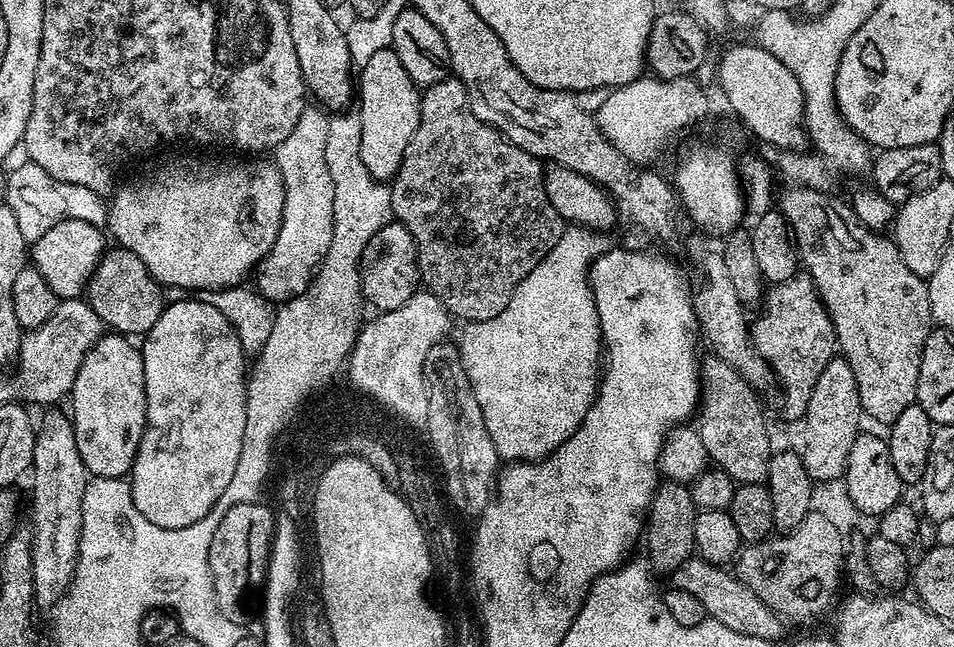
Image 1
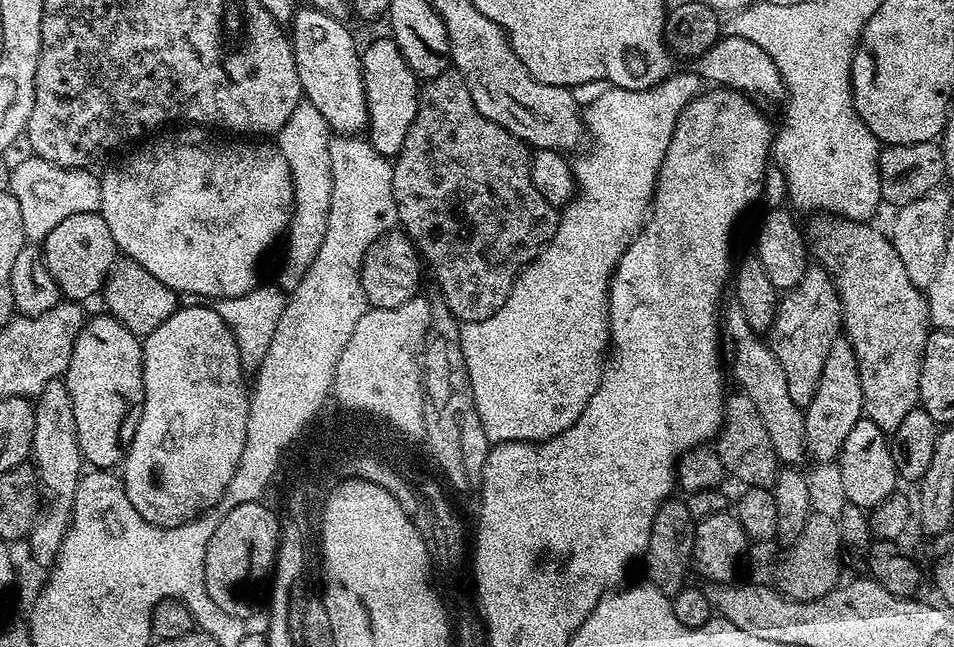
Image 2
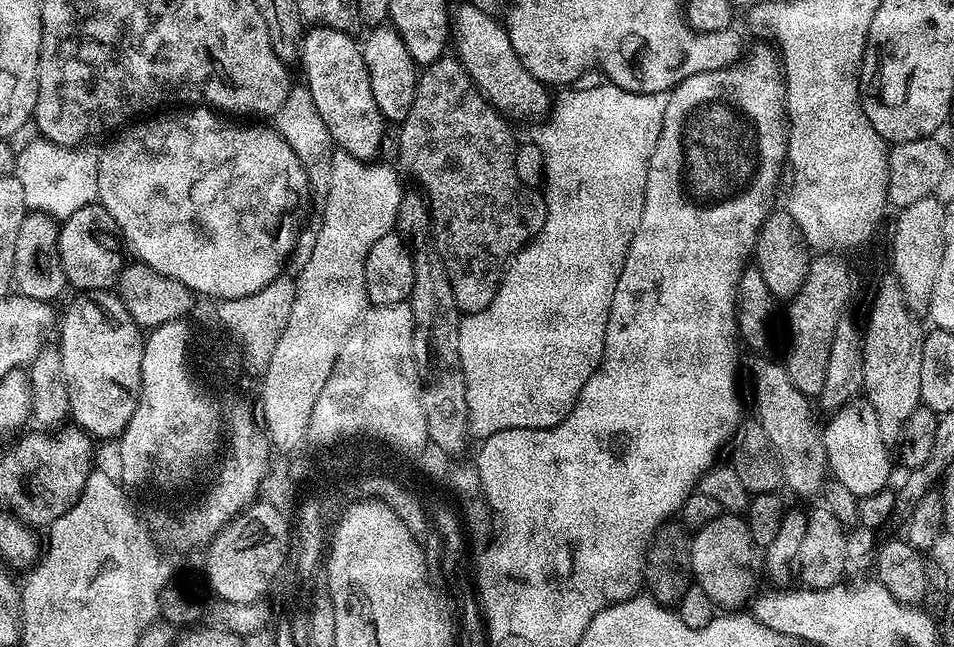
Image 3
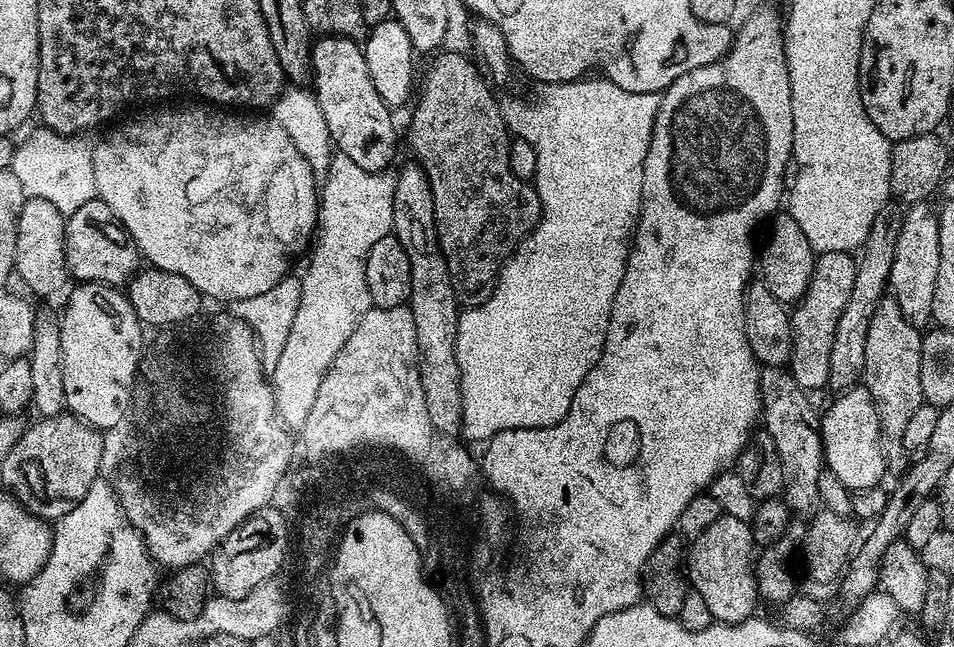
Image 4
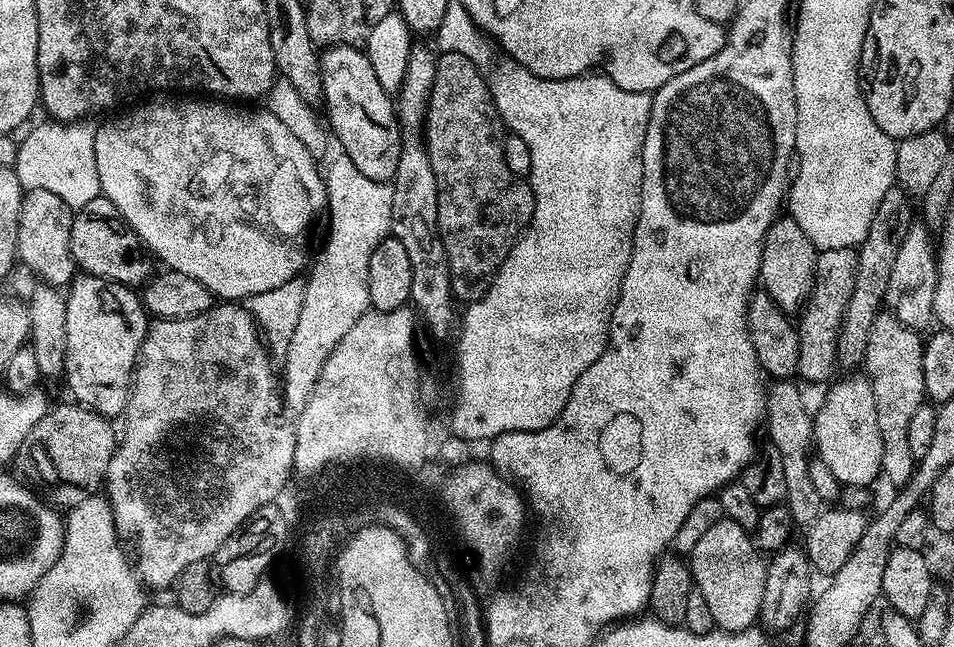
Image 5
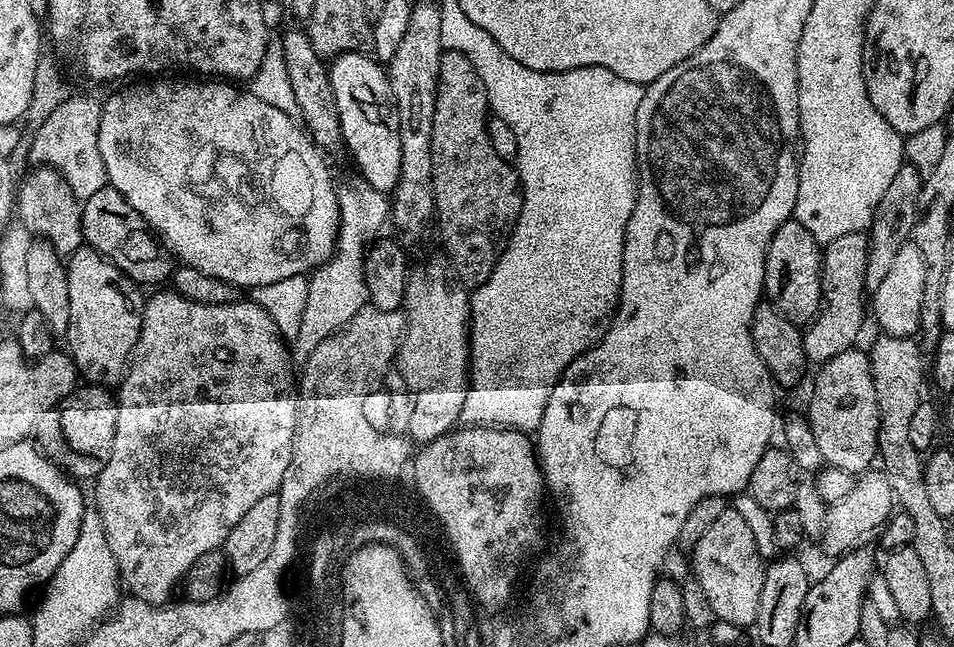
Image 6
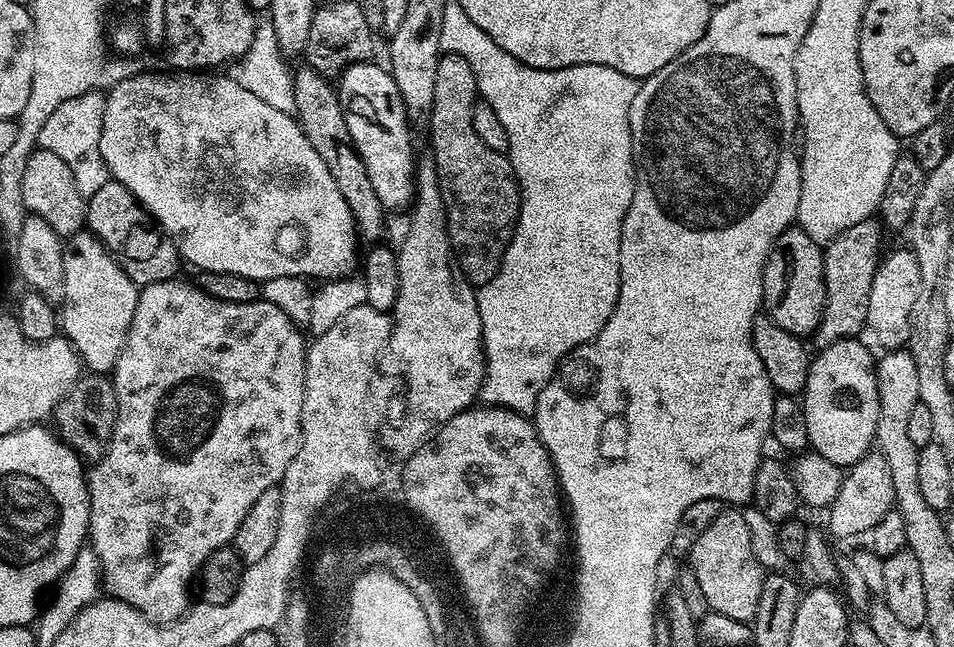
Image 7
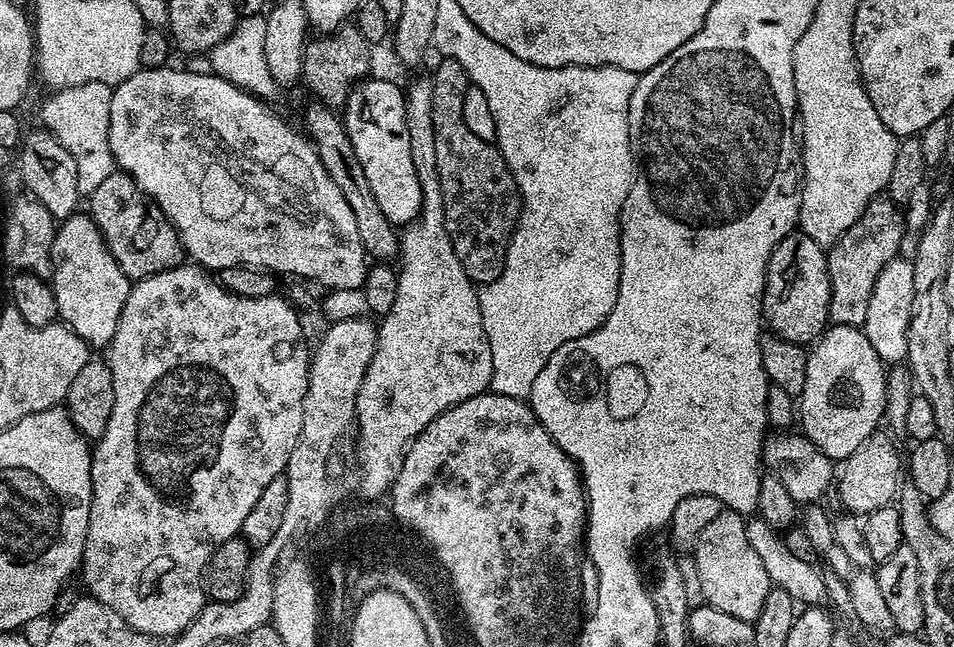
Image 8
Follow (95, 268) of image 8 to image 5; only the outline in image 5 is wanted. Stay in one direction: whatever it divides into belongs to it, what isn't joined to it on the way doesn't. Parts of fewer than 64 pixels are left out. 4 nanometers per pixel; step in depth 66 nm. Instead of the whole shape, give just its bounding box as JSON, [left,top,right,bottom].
[63,274,150,418]

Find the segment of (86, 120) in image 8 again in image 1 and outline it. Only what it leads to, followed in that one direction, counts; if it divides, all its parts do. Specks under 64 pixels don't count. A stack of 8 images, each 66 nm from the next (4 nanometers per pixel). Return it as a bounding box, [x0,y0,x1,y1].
[8,162,106,242]

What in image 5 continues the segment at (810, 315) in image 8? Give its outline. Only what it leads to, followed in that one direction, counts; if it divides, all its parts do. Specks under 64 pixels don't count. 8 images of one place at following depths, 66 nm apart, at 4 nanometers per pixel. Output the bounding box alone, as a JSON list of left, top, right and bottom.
[759,214,817,314]

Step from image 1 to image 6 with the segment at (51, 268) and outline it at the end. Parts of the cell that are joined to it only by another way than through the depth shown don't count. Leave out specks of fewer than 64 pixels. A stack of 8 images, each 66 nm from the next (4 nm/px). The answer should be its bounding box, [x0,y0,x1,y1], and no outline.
[80,186,174,286]

